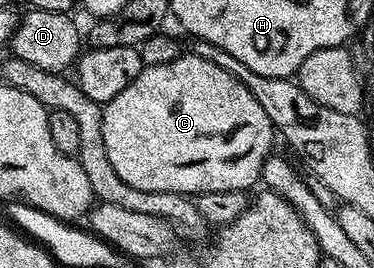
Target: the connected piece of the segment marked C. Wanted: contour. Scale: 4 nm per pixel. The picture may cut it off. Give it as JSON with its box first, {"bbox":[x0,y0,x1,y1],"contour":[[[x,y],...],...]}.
{"bbox":[102,52,274,196],"contour":[[[194,52],[181,53],[180,57],[170,60],[169,63],[145,66],[144,71],[133,82],[126,84],[126,88],[122,88],[122,92],[118,92],[118,96],[114,96],[114,100],[103,103],[103,107],[102,144],[106,144],[106,157],[110,159],[110,165],[114,167],[114,172],[118,172],[118,176],[122,180],[126,180],[126,184],[130,184],[130,188],[142,188],[142,192],[174,192],[189,196],[210,193],[211,191],[239,190],[248,192],[255,182],[261,181],[262,164],[274,150],[274,146],[272,146],[272,138],[274,139],[272,121],[270,116],[266,116],[262,104],[258,104],[258,100],[254,100],[254,96],[250,96],[250,88],[246,88],[246,84],[239,82],[226,68],[218,68],[218,64],[198,56]]]}

